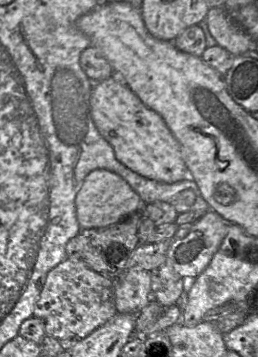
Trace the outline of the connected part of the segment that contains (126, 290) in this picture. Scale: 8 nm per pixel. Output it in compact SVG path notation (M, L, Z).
M129 270L115 280L115 305L120 314L138 315L151 301L151 271Z

